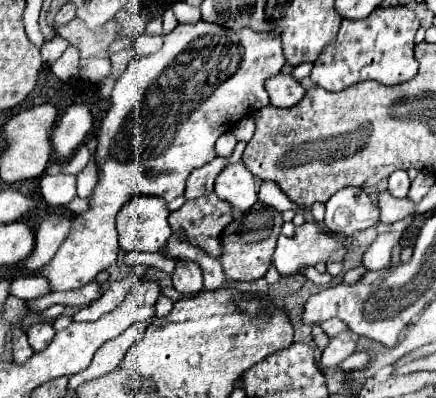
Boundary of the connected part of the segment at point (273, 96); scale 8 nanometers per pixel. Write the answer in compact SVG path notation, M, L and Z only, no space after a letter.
M282 73L266 81L266 91L270 95L270 105L280 109L288 109L294 103L300 103L304 97L302 85L296 79L292 79L292 75Z

